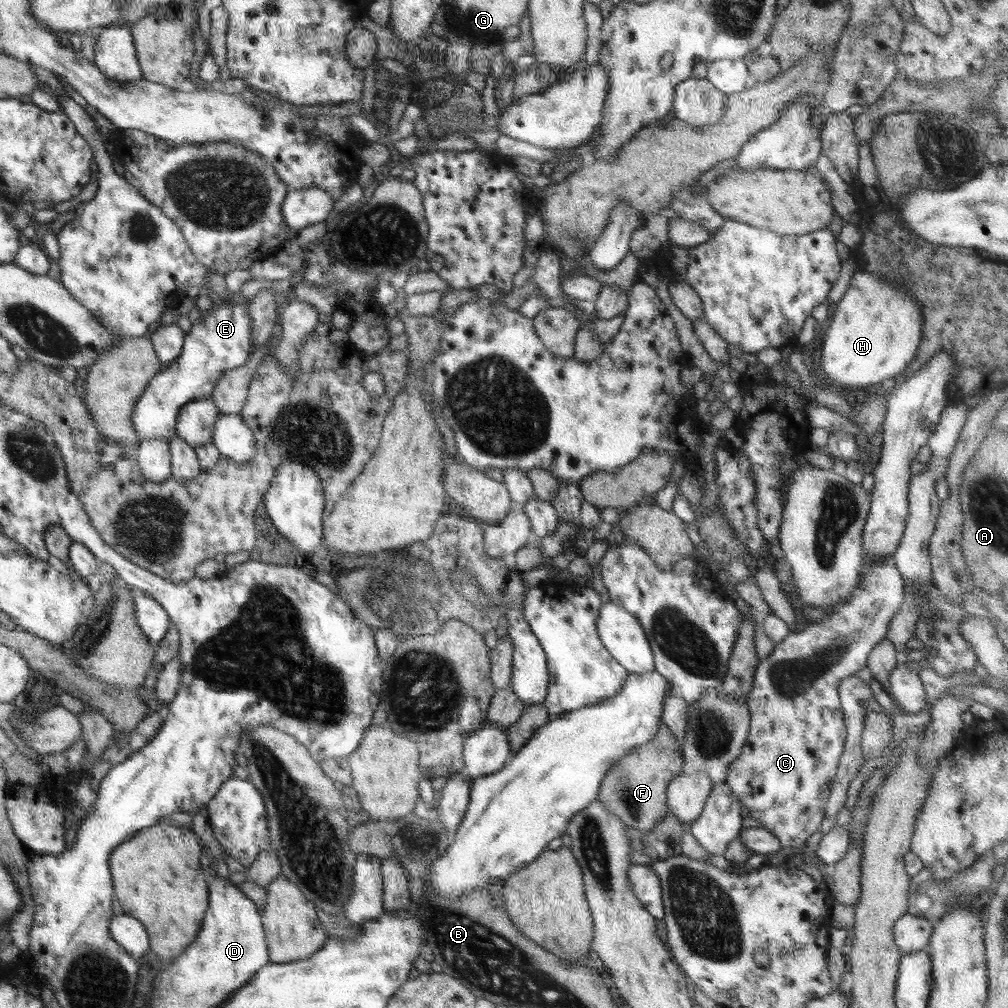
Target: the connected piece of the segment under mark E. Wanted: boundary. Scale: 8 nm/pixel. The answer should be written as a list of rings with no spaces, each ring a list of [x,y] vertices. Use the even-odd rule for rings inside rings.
[[[219,301],[215,307],[192,323],[185,334],[181,354],[162,372],[150,380],[150,386],[140,396],[132,412],[136,435],[143,439],[175,437],[176,419],[180,409],[189,402],[210,398],[219,377],[224,372],[239,368],[250,358],[252,350],[252,317],[242,302]]]

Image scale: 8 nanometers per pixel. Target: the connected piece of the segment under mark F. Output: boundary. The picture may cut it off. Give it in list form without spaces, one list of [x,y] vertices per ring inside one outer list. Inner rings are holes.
[[[662,724],[651,742],[633,749],[616,762],[604,778],[597,798],[606,805],[610,813],[620,817],[626,826],[636,828],[645,834],[669,813],[666,788],[673,779],[686,771],[682,755],[680,744]]]

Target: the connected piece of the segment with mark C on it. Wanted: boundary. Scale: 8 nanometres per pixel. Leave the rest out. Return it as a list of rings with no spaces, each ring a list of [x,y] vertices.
[[[893,554],[861,565],[857,584],[858,589],[844,605],[834,607],[830,615],[810,624],[805,631],[790,632],[776,644],[768,658],[759,661],[754,686],[746,696],[745,703],[751,713],[749,734],[740,755],[728,766],[724,782],[748,808],[754,824],[772,832],[784,848],[806,846],[810,835],[820,828],[825,818],[830,784],[836,775],[847,738],[838,686],[841,680],[866,666],[868,654],[880,640],[886,639],[888,624],[905,597],[904,579],[896,569]]]

